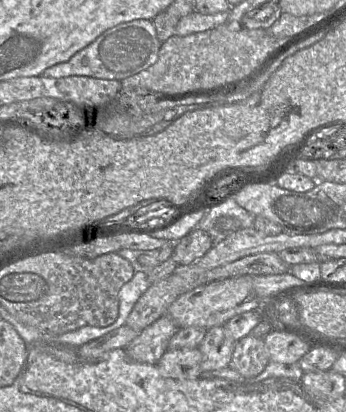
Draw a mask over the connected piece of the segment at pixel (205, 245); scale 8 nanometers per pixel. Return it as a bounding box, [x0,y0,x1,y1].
[172,228,213,266]

